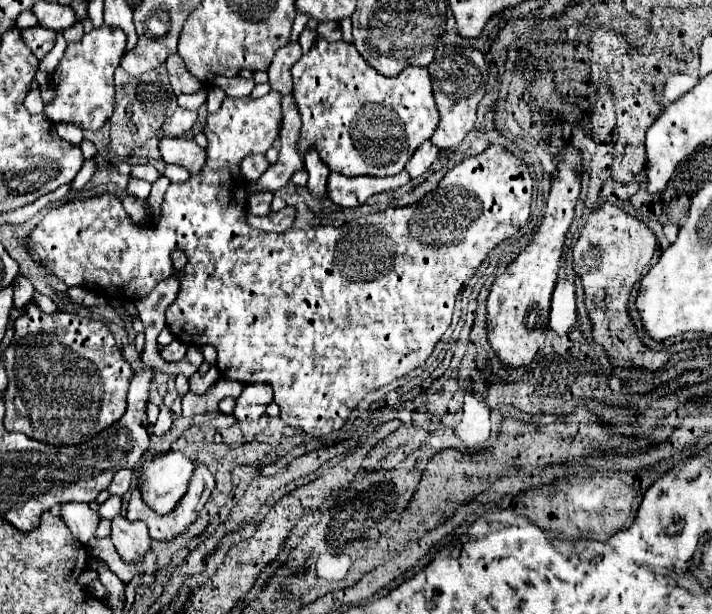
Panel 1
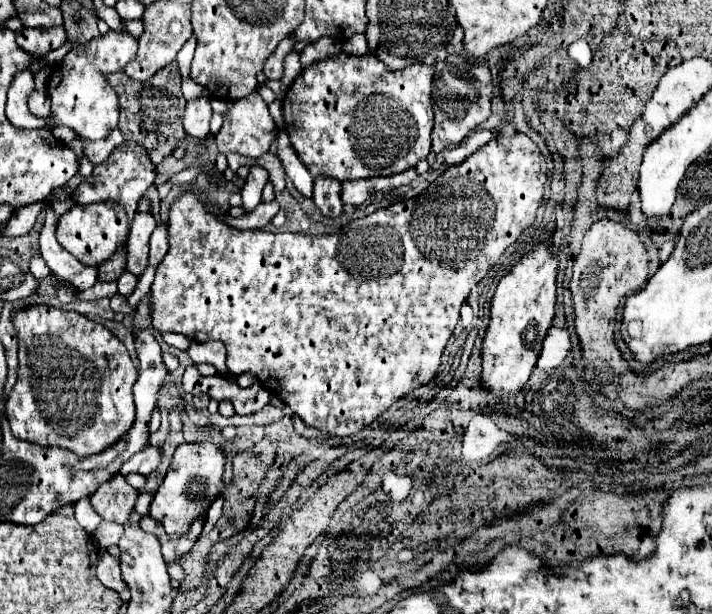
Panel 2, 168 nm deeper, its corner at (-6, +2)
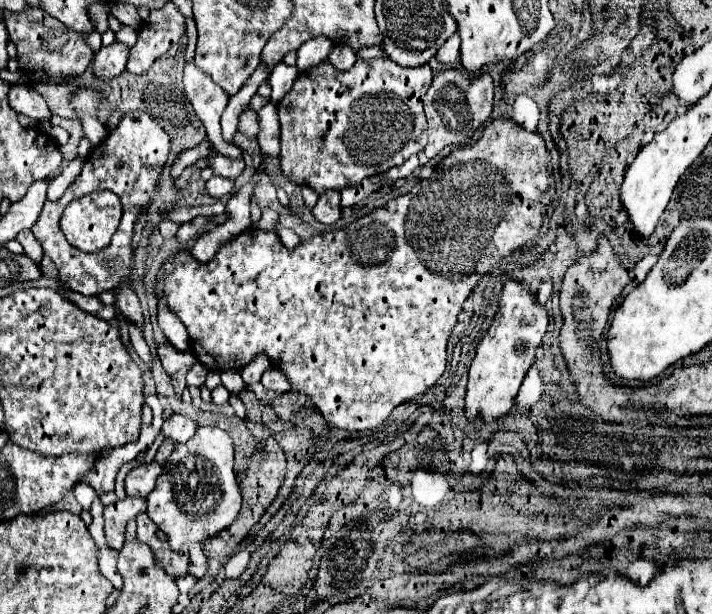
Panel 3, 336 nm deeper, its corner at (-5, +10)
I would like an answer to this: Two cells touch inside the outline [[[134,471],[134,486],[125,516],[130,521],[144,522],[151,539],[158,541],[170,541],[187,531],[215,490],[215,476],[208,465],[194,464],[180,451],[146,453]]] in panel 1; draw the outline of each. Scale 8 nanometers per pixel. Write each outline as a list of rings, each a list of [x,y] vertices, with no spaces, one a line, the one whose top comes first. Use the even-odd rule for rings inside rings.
[[[180,451],[146,453],[134,469],[134,486],[140,491],[144,503],[149,508],[155,510],[157,514],[168,514],[184,496],[194,470],[195,464]]]
[[[202,463],[195,464],[194,473],[192,473],[191,480],[188,483],[188,489],[186,489],[184,496],[180,502],[176,503],[176,507],[173,507],[172,511],[168,514],[157,514],[155,510],[149,508],[137,487],[131,487],[130,502],[128,502],[128,509],[126,510],[126,518],[130,521],[144,522],[148,527],[148,531],[151,539],[160,541],[170,541],[174,539],[176,535],[180,535],[187,531],[187,527],[196,520],[199,512],[203,509],[215,490],[215,476],[210,473],[208,465]]]

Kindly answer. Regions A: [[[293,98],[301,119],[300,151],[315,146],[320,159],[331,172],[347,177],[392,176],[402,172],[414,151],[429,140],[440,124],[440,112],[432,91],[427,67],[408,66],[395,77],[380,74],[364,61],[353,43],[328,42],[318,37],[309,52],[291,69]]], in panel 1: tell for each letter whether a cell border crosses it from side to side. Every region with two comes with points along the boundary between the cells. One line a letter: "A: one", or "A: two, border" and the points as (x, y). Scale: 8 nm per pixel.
A: one

